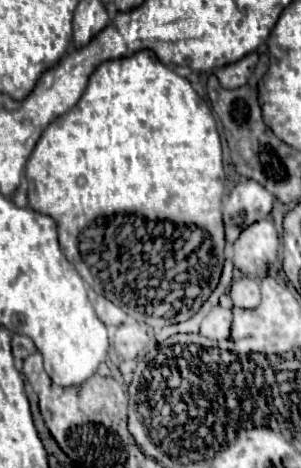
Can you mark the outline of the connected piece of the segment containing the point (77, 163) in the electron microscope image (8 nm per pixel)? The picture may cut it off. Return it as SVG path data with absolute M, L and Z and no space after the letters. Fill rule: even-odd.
M138 51L138 53L134 53L132 57L124 57L124 59L114 59L114 61L102 63L102 65L92 73L92 77L90 77L90 81L88 81L88 87L86 87L84 95L80 97L80 101L78 101L66 115L54 119L54 121L48 125L48 129L42 133L42 137L38 139L38 143L36 143L36 147L34 147L34 151L32 151L30 159L28 159L28 163L26 163L26 171L24 171L24 173L26 173L26 181L28 181L28 203L30 203L30 207L32 207L34 211L44 213L44 215L50 215L50 217L56 219L56 223L58 223L58 235L60 235L60 247L62 247L64 255L74 263L76 271L82 275L82 279L84 279L96 293L102 293L104 297L108 297L110 301L114 301L114 303L116 303L120 309L124 309L130 317L136 317L138 321L148 323L148 325L154 325L154 319L156 319L156 317L162 317L164 323L170 323L170 325L172 325L172 323L180 323L180 321L186 321L186 319L190 319L192 315L196 315L196 313L200 311L200 307L204 305L204 301L206 301L206 299L212 295L212 291L216 289L216 285L218 285L218 281L220 281L220 269L222 269L222 263L224 263L224 223L222 223L222 209L220 209L220 207L222 207L222 195L224 195L224 167L222 167L220 135L218 135L216 121L214 121L214 117L212 117L212 111L210 111L208 103L192 89L192 85L190 85L188 79L176 75L172 69L168 69L164 63L160 63L160 61L154 57L152 51ZM156 219L172 221L172 223L184 223L184 225L196 225L198 229L204 229L204 231L208 233L208 253L190 253L190 257L186 259L184 265L176 265L176 257L174 257L174 261L170 263L172 267L170 267L168 263L166 263L166 267L164 267L164 257L162 257L162 255L154 255L154 253L150 251L150 249L152 249L152 239L148 239L148 231L144 229L144 221L156 221Z

